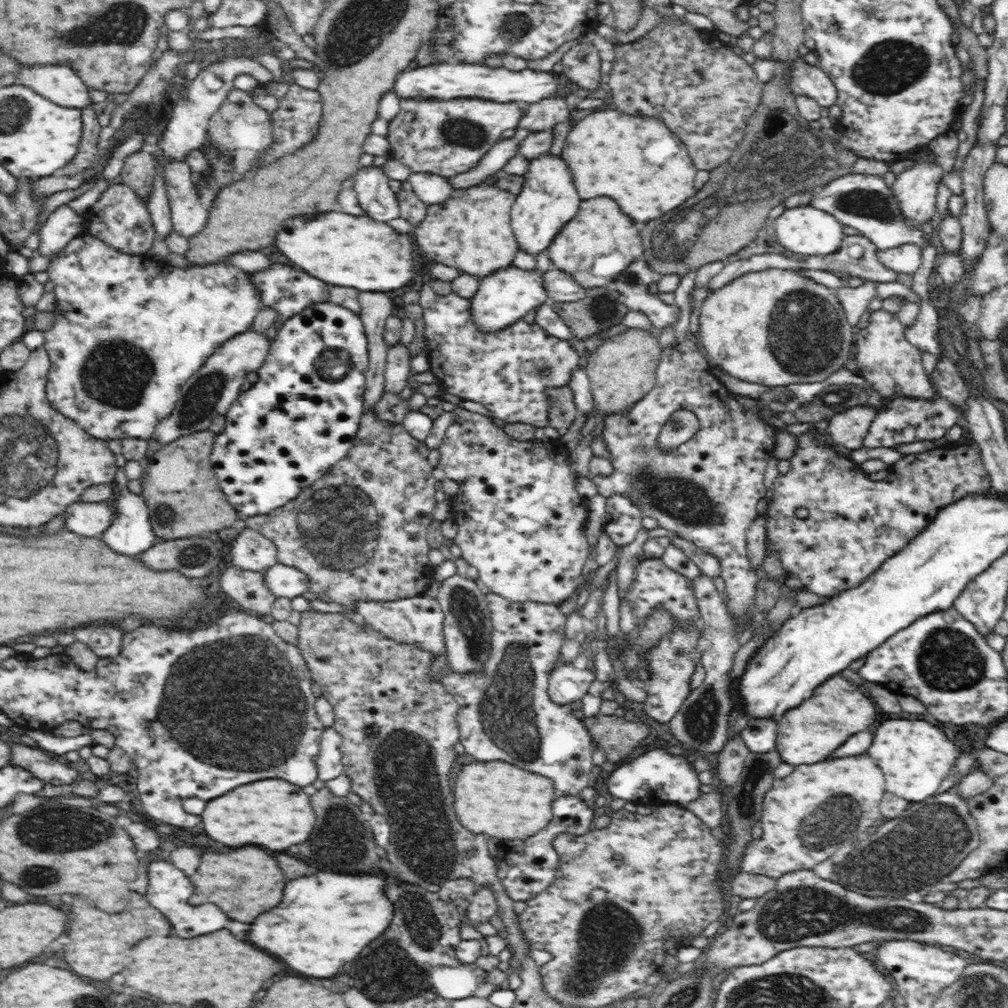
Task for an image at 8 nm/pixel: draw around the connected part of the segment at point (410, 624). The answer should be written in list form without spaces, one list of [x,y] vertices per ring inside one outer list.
[[[425,594],[398,601],[359,601],[354,604],[355,612],[360,614],[369,626],[376,627],[382,634],[398,641],[414,643],[434,656],[444,656],[443,612],[436,599]]]

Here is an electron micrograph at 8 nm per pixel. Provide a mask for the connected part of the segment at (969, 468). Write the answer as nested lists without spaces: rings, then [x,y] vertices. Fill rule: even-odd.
[[[811,428],[809,431],[797,435],[796,454],[789,460],[791,470],[786,475],[779,475],[772,485],[771,489],[774,493],[772,499],[767,504],[767,511],[764,513],[766,519],[766,545],[769,550],[773,550],[779,554],[780,562],[788,574],[798,576],[802,583],[803,589],[822,596],[837,596],[840,592],[856,588],[863,583],[866,578],[872,576],[874,572],[881,568],[881,565],[900,552],[905,546],[912,541],[918,534],[921,534],[935,518],[937,512],[950,503],[954,503],[958,499],[970,494],[986,494],[992,489],[990,477],[984,467],[982,456],[977,447],[973,444],[966,445],[949,445],[937,449],[927,450],[922,454],[903,455],[902,458],[888,469],[888,475],[880,482],[872,482],[868,476],[864,476],[863,470],[859,468],[848,468],[846,462],[848,458],[843,458],[834,449],[830,449],[830,445],[826,443],[826,436],[820,435],[816,429]],[[802,509],[806,512],[805,518],[799,518],[796,512]]]

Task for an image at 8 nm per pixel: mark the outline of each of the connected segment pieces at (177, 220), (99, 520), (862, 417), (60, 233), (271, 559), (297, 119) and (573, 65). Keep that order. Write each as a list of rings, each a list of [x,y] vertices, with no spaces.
[[[168,159],[163,164],[163,175],[173,230],[188,239],[202,230],[209,217],[209,209],[200,200],[194,172],[186,161]]]
[[[116,485],[112,489],[110,498],[102,502],[75,502],[66,506],[60,516],[64,520],[64,526],[68,531],[75,532],[88,538],[100,538],[102,532],[114,521],[114,509],[112,500],[118,498],[121,487]]]
[[[864,405],[835,414],[828,420],[828,440],[834,444],[842,444],[851,451],[858,450],[863,446],[864,437],[877,413],[873,407]]]
[[[67,204],[59,206],[55,211],[49,214],[46,222],[42,226],[42,230],[39,230],[40,244],[36,248],[36,254],[44,256],[50,261],[59,256],[59,251],[63,250],[72,238],[78,237],[84,233],[84,223],[86,217],[78,215]]]
[[[244,528],[232,542],[232,564],[242,570],[263,572],[277,562],[276,545],[257,530]]]
[[[296,84],[290,85],[288,92],[278,100],[279,105],[276,111],[272,113],[272,142],[259,158],[260,166],[266,167],[268,164],[284,158],[286,154],[299,150],[300,147],[306,146],[316,134],[324,114],[323,98],[317,90],[308,90]]]
[[[582,43],[568,50],[561,59],[562,74],[572,79],[577,86],[594,91],[604,87],[600,79],[600,54],[596,46]]]

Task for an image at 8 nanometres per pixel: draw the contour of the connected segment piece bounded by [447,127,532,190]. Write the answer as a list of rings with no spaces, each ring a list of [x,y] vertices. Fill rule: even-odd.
[[[518,127],[518,130],[515,130],[514,136],[494,144],[474,168],[471,168],[468,172],[450,176],[450,178],[447,179],[447,183],[449,186],[458,190],[478,186],[479,183],[484,182],[485,178],[496,174],[498,170],[502,170],[508,160],[518,154],[520,142],[530,133],[532,133],[531,130]]]

